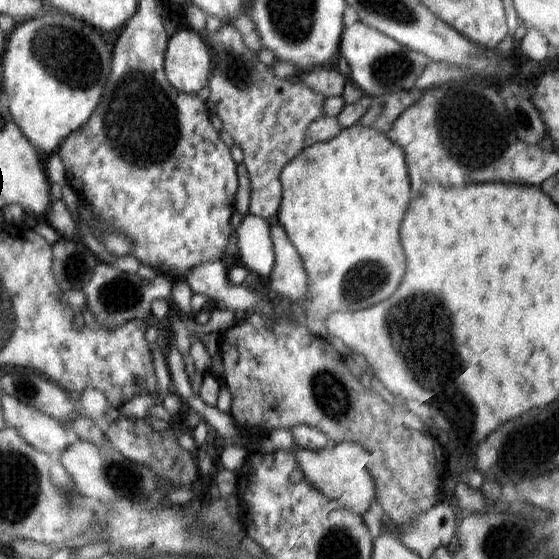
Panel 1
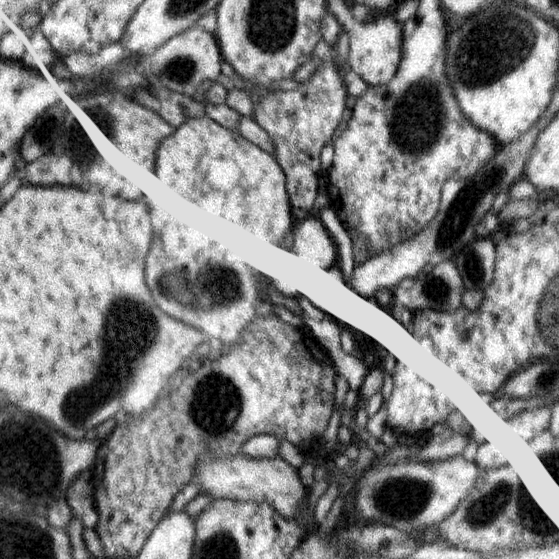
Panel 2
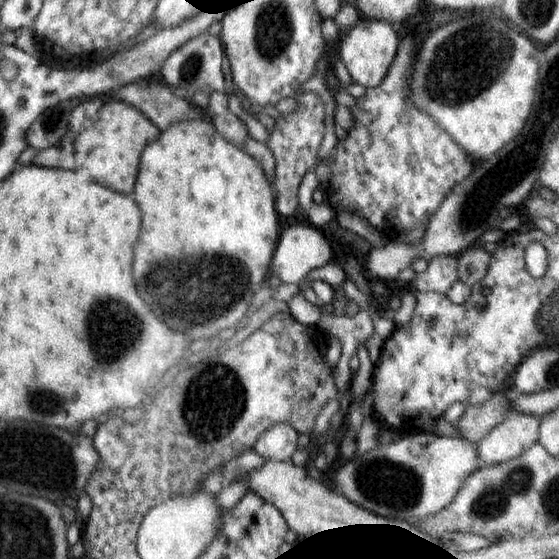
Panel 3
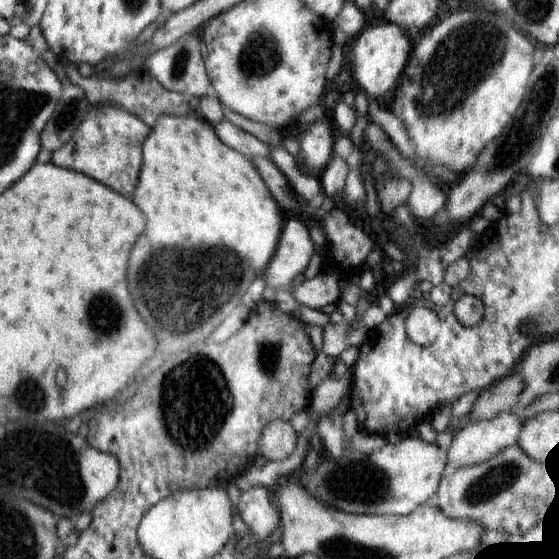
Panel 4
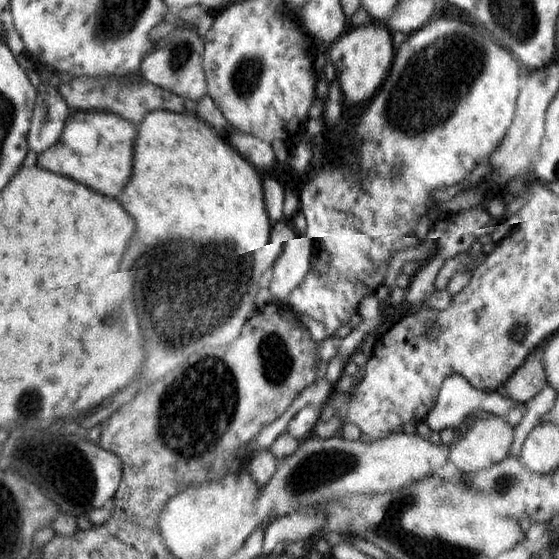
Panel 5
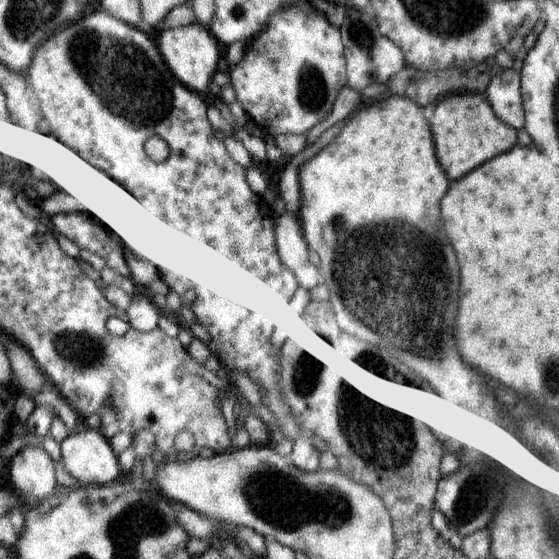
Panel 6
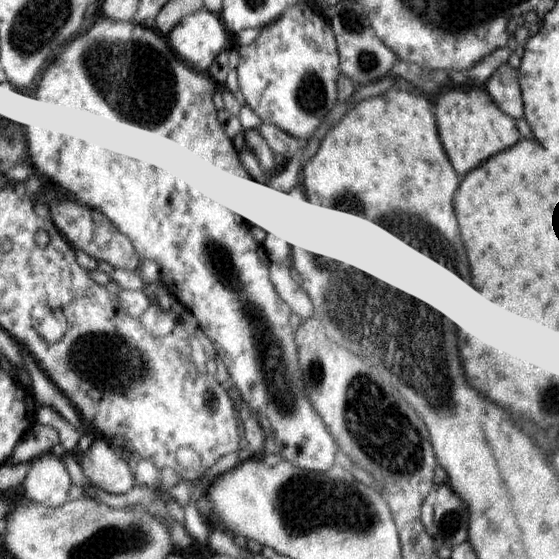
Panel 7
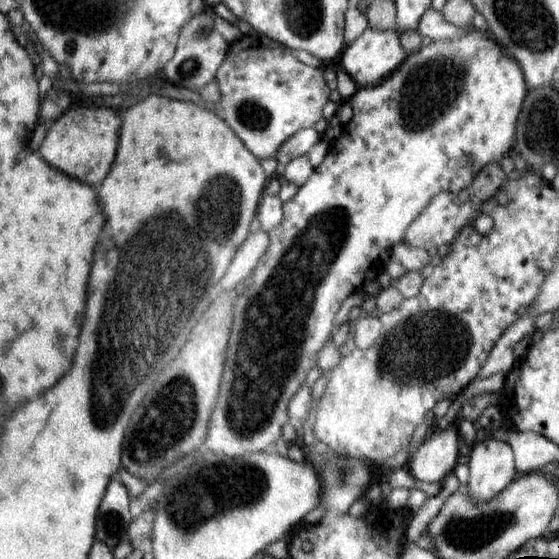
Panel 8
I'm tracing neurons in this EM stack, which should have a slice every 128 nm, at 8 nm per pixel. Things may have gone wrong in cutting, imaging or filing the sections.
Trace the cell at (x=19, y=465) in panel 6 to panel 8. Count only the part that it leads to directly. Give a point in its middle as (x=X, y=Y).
(x=492, y=464)

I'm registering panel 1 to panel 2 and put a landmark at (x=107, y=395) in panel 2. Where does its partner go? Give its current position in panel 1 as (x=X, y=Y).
(x=446, y=399)

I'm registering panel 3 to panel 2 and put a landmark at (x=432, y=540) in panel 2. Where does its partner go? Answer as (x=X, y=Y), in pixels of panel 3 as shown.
(x=447, y=532)

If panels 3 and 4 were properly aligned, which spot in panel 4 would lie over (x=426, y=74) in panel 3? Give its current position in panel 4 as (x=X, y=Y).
(x=432, y=73)

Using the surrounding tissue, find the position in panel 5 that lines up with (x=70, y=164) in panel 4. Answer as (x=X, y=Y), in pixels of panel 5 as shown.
(x=56, y=169)

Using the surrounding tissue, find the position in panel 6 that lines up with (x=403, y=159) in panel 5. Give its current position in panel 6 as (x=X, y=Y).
(x=147, y=139)

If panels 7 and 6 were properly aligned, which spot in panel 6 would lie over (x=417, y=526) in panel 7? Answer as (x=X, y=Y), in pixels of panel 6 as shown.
(x=418, y=525)

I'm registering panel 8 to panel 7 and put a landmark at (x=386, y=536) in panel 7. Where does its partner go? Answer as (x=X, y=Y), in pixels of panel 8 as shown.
(x=176, y=523)

